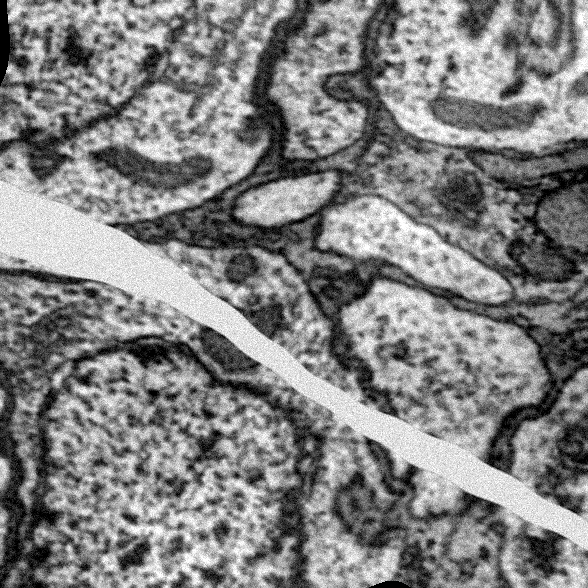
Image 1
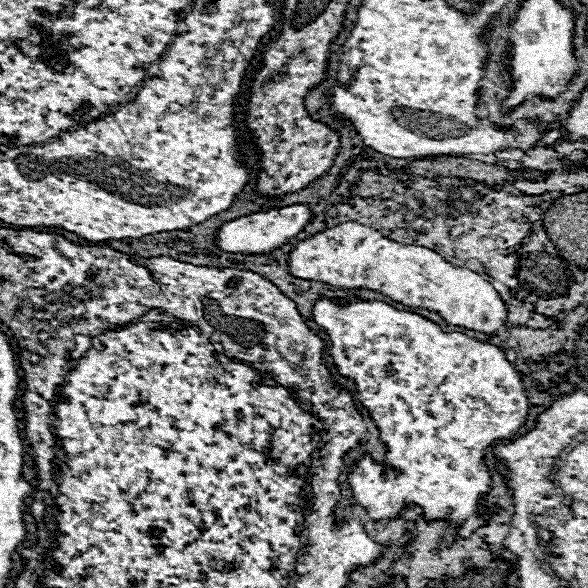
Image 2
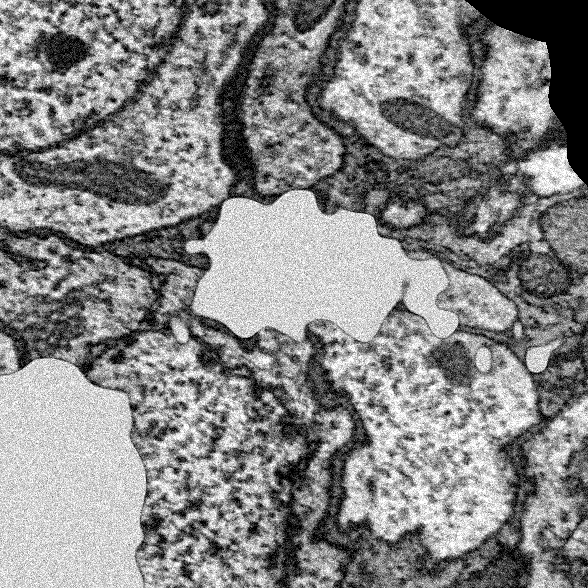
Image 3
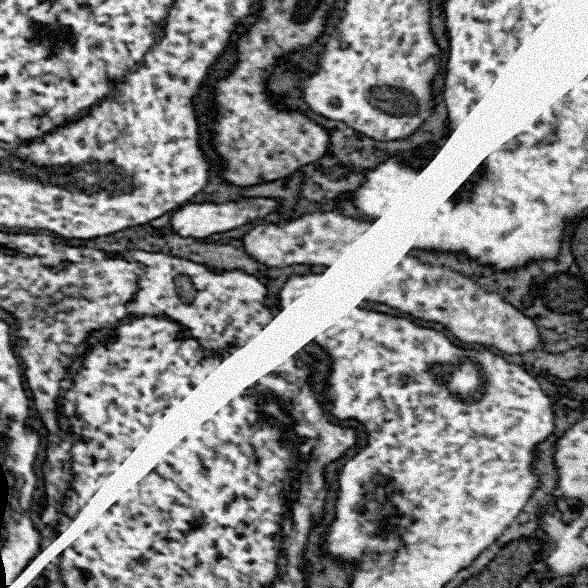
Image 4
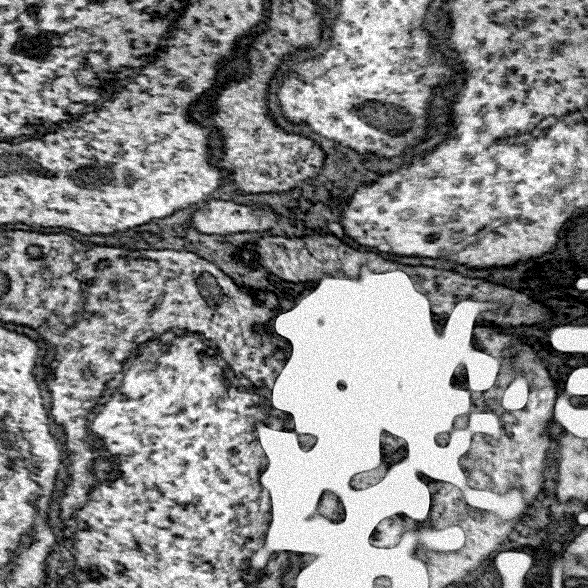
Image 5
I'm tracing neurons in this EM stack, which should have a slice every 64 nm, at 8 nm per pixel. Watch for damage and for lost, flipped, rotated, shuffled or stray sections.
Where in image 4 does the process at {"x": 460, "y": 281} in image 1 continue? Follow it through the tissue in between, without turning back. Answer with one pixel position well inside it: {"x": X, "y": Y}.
{"x": 331, "y": 240}

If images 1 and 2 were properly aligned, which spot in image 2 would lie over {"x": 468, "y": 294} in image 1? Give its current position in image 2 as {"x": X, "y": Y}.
{"x": 454, "y": 315}

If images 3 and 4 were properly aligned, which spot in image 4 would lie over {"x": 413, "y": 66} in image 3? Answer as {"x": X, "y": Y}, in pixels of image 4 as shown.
{"x": 401, "y": 55}

